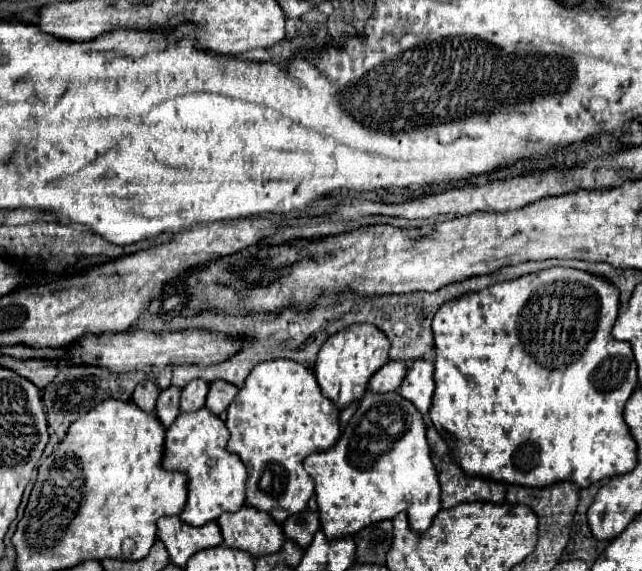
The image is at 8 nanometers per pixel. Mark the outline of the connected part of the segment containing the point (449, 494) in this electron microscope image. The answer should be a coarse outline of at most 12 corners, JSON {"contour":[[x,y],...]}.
{"contour":[[429,425],[427,441],[441,481],[441,507],[503,503],[505,485],[467,479]]}

